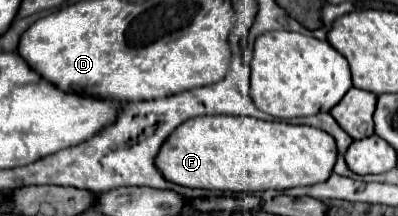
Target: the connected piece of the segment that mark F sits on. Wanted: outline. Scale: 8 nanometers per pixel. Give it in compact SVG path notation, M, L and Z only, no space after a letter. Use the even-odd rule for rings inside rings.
M201 116L183 122L161 146L157 154L157 168L175 184L207 190L231 192L259 192L259 190L289 190L295 186L313 186L325 182L337 160L335 138L313 126L295 126L287 122L265 122L247 116Z

